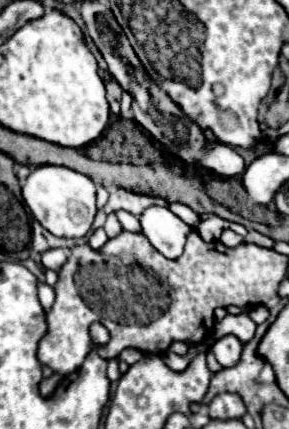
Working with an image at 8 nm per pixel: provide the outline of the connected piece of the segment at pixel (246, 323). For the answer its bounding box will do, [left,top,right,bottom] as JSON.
[213,311,255,343]

